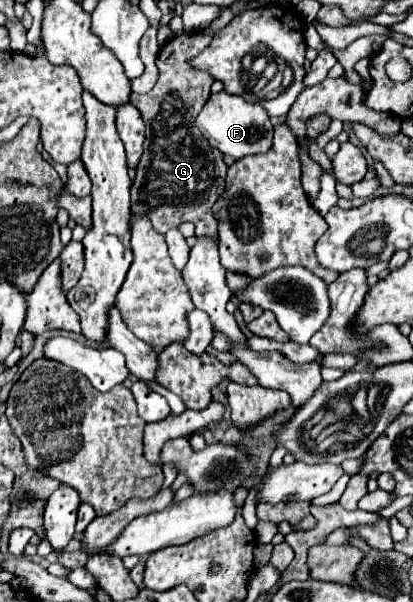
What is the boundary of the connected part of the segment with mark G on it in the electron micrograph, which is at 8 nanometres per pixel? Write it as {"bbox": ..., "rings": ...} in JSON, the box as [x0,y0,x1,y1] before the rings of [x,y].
{"bbox":[131,32,227,238],"rings":[[[183,32],[169,42],[161,46],[161,52],[157,56],[157,66],[159,66],[159,80],[155,88],[145,94],[131,94],[131,104],[137,106],[141,112],[145,126],[147,126],[147,138],[145,138],[145,152],[141,156],[141,162],[137,166],[137,178],[131,188],[131,212],[135,216],[149,216],[153,226],[157,226],[159,234],[165,234],[167,230],[179,226],[183,221],[193,222],[196,236],[207,236],[217,238],[217,220],[213,218],[213,204],[215,200],[223,194],[225,190],[225,174],[227,174],[227,164],[223,162],[223,154],[217,152],[197,130],[195,118],[205,106],[205,100],[211,94],[211,84],[213,76],[207,72],[195,72],[189,68],[187,60],[197,56],[209,42],[213,40],[213,34],[203,34],[203,32]]]}

